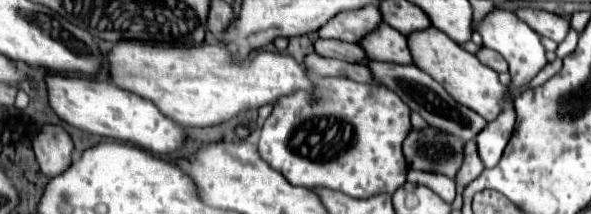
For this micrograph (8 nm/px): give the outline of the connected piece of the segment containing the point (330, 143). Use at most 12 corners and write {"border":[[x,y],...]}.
{"border":[[319,78],[277,100],[259,156],[351,198],[407,182],[409,106]]}

